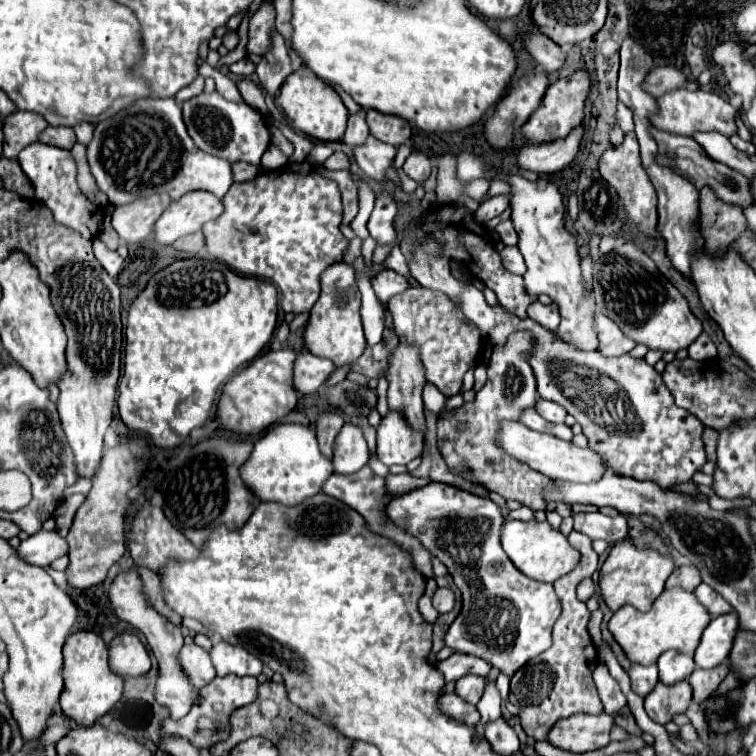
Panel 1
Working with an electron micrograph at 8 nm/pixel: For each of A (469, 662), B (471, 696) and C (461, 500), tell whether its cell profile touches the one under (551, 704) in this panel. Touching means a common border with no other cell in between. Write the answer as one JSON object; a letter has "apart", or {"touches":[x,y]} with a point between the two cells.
{"A":"apart","B":"apart","C":{"touches":[551,632]}}

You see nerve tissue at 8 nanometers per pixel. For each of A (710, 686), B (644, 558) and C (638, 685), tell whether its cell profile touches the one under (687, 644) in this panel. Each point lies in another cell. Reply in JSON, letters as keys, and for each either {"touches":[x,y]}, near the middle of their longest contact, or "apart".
{"A":"apart","B":{"touches":[636,608]},"C":{"touches":[644,664]}}

